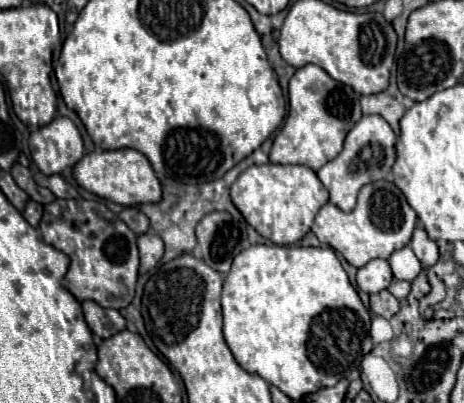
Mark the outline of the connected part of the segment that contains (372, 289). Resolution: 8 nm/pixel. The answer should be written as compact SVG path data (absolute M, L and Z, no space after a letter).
M371 260L369 264L359 268L357 286L367 294L375 294L375 292L385 290L389 286L391 278L393 278L393 274L391 274L387 260Z

